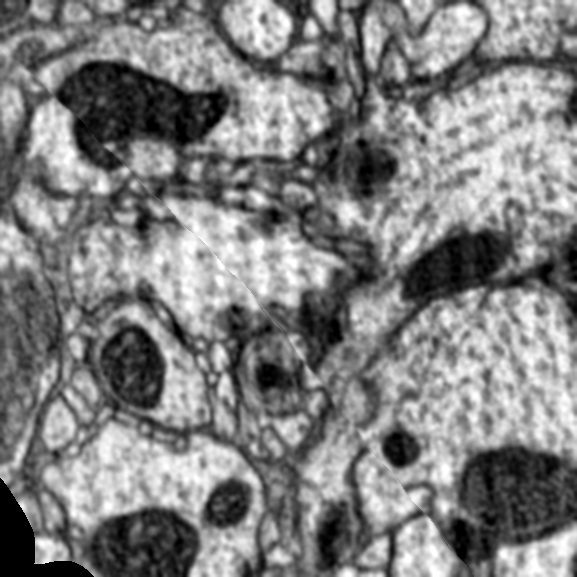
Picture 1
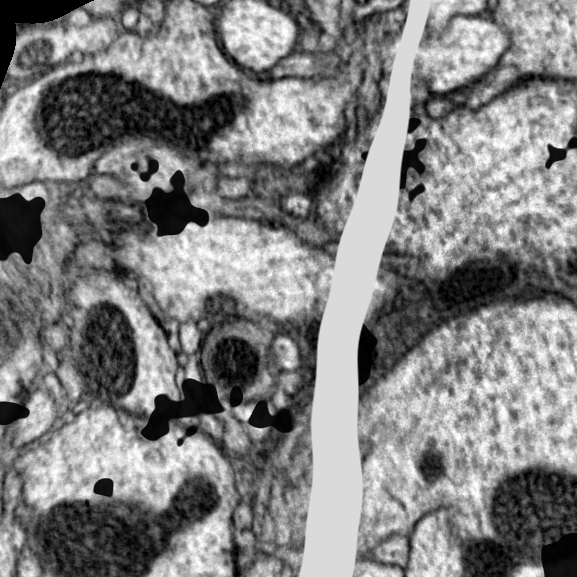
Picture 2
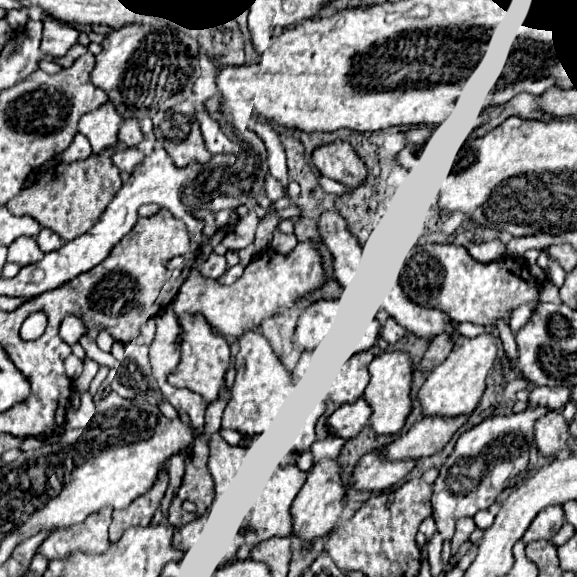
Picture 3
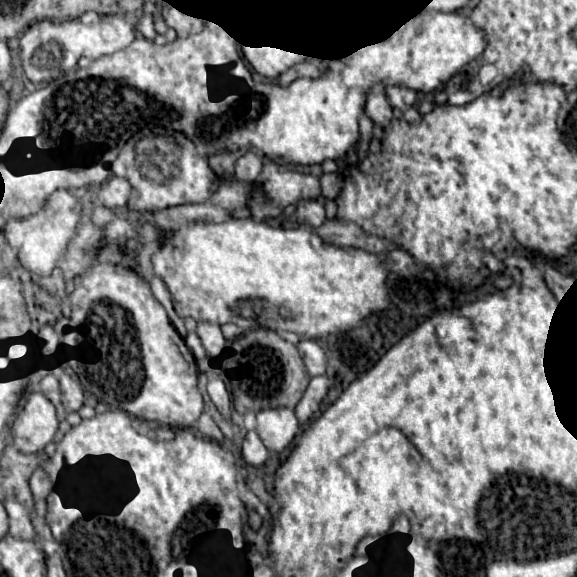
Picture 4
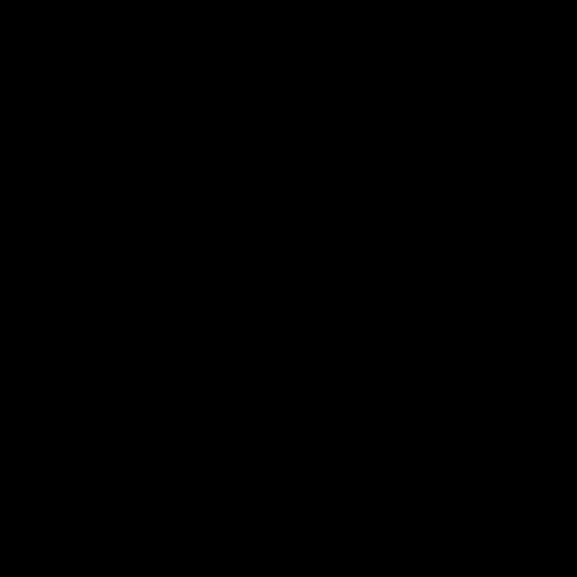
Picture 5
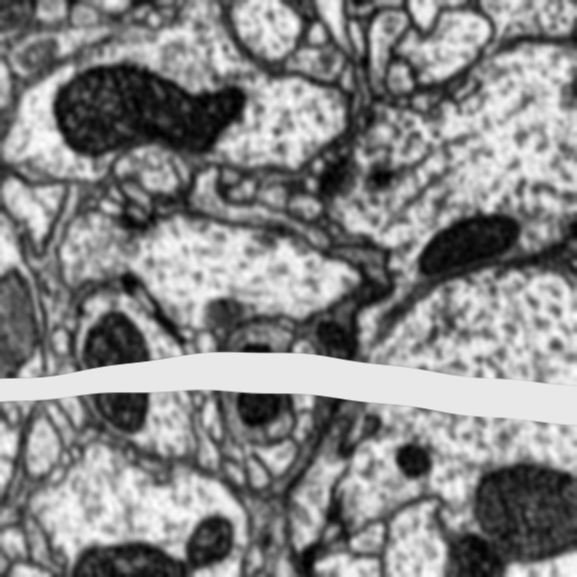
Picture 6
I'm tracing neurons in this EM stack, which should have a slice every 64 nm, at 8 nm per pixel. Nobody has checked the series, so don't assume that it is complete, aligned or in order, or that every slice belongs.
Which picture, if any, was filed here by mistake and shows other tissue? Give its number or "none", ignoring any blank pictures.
3

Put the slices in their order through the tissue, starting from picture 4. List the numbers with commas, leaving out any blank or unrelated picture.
4, 2, 6, 1

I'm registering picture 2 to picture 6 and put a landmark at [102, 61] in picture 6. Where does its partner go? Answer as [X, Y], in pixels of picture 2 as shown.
[93, 66]

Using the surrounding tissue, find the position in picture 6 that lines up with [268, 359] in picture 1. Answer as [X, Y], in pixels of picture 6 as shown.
[254, 345]

